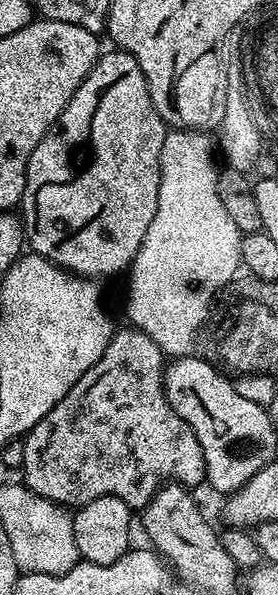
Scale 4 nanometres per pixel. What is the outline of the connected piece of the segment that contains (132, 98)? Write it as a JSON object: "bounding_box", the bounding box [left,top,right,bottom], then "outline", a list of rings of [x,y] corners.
{"bounding_box":[20,48,168,280],"outline":[[[117,48],[111,49],[111,54],[103,53],[99,57],[98,63],[88,72],[88,76],[76,88],[72,100],[64,108],[54,127],[36,144],[32,156],[28,160],[26,169],[26,183],[20,203],[20,217],[24,227],[24,238],[29,249],[38,254],[41,258],[46,258],[53,266],[60,266],[63,270],[68,270],[72,274],[77,274],[81,279],[103,280],[109,274],[118,274],[127,269],[134,261],[136,252],[141,248],[144,240],[144,232],[148,232],[148,224],[156,216],[158,207],[158,197],[160,196],[160,168],[162,167],[162,149],[164,140],[168,133],[168,127],[156,112],[152,104],[152,96],[148,92],[148,84],[144,80],[144,72],[140,72],[140,64],[127,54],[125,50]]]}

